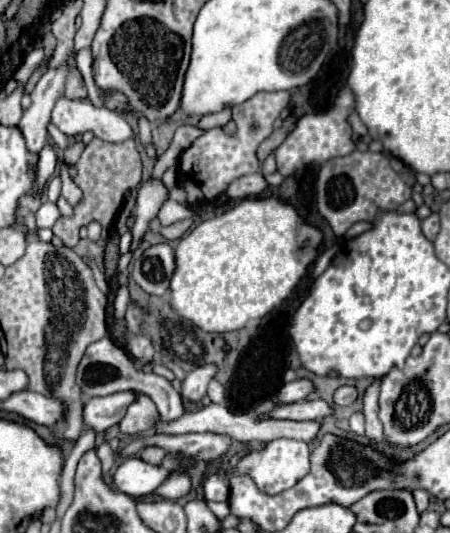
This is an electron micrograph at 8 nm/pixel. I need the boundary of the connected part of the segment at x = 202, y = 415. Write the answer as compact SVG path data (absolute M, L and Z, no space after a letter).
M209 404L197 412L185 412L181 418L177 420L169 420L163 422L161 418L155 422L155 432L161 434L189 434L189 432L213 432L213 434L221 434L221 436L229 436L233 440L241 440L241 442L271 442L275 438L295 438L295 440L303 440L303 442L313 442L317 440L317 434L321 430L319 422L293 422L293 420L275 420L275 418L253 418L247 414L233 414L227 406L223 404Z

